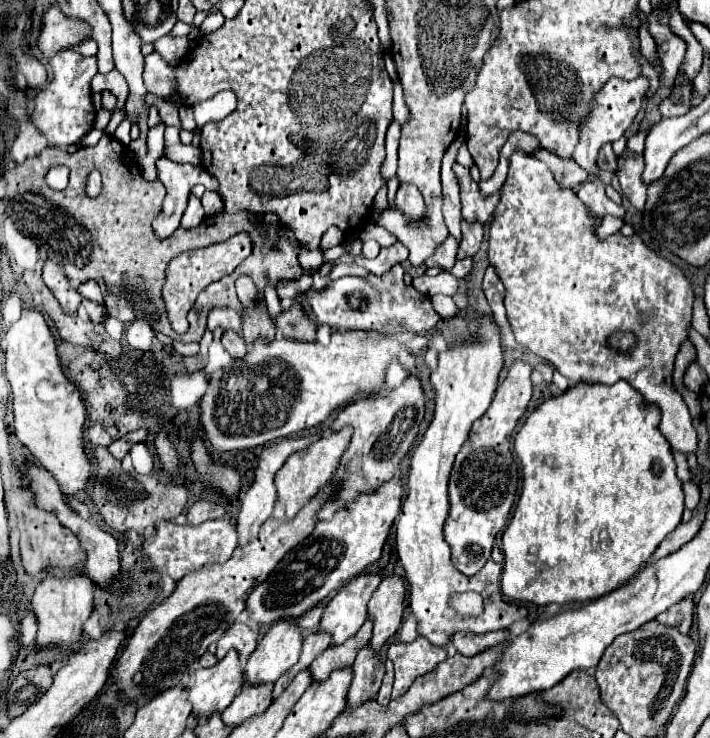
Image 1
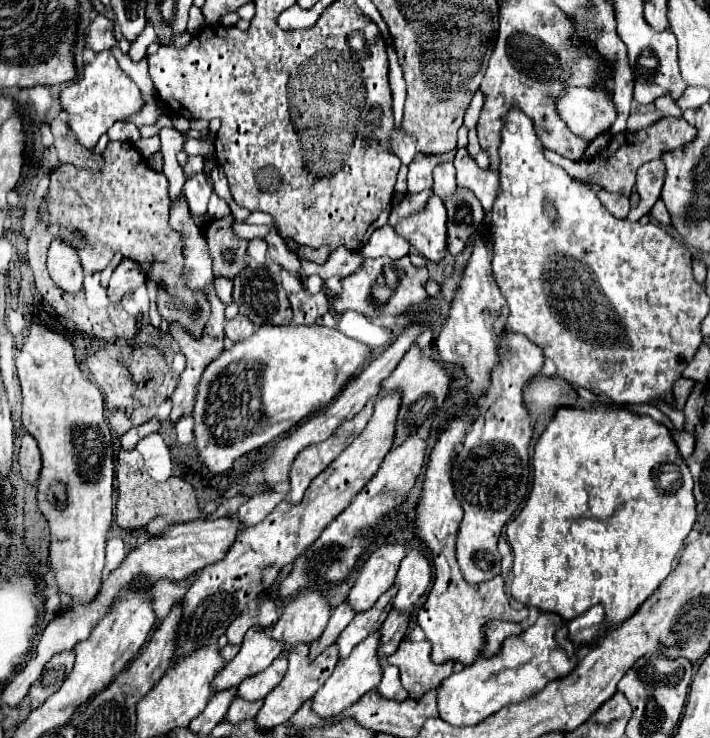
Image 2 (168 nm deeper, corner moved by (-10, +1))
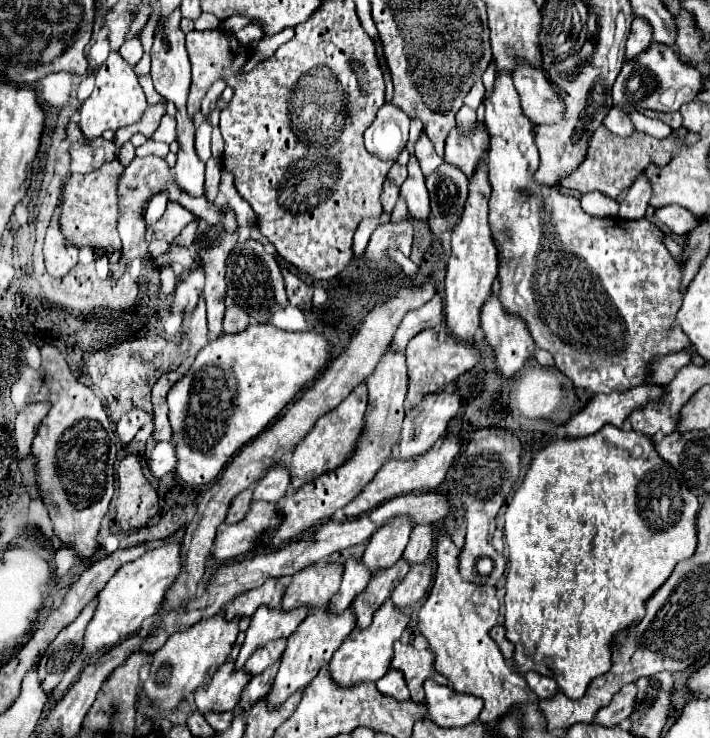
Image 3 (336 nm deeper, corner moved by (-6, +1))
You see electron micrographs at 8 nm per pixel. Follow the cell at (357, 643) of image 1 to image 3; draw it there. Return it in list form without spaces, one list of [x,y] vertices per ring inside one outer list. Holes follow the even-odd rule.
[[[401,560],[395,566],[387,568],[385,572],[377,574],[375,578],[371,578],[371,582],[363,590],[363,594],[359,594],[355,598],[355,602],[351,602],[351,610],[355,616],[357,628],[363,630],[365,626],[371,624],[377,608],[391,596],[393,588],[402,581],[407,572],[409,572],[409,566],[407,566],[407,562]]]

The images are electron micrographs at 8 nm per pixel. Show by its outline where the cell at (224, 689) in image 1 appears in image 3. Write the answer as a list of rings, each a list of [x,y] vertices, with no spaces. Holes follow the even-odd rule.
[[[261,606],[251,616],[251,624],[245,632],[245,642],[235,660],[235,668],[243,668],[245,662],[251,658],[251,654],[257,652],[259,648],[263,648],[265,644],[269,644],[277,638],[289,638],[297,630],[297,626],[305,620],[305,616],[307,616],[307,610],[303,610],[303,608],[281,614],[279,608],[269,610],[269,608]]]

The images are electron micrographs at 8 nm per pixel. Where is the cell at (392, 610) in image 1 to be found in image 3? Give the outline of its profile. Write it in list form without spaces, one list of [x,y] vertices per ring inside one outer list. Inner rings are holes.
[[[415,526],[409,538],[409,544],[403,552],[403,560],[409,562],[409,566],[425,564],[433,550],[433,528],[431,526]]]

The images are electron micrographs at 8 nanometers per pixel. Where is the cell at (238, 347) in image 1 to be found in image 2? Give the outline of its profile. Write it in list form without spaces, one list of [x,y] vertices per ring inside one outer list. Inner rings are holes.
[[[237,314],[235,318],[231,318],[225,326],[225,334],[229,340],[239,342],[243,338],[249,338],[255,332],[255,326],[249,318],[243,318],[243,314]]]

